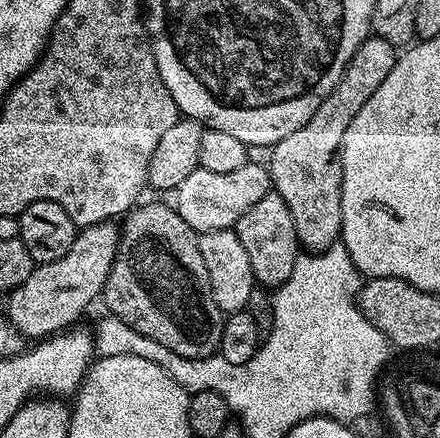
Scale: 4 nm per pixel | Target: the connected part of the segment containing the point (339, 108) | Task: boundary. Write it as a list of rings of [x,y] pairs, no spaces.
[[[375,36],[368,39],[350,56],[338,84],[318,104],[318,112],[298,128],[271,147],[272,159],[266,162],[272,177],[272,189],[286,200],[290,216],[294,216],[294,228],[301,247],[308,252],[329,250],[341,241],[342,228],[342,160],[340,149],[346,136],[346,128],[354,116],[358,116],[362,104],[378,92],[378,84],[390,76],[398,57],[397,47]]]

